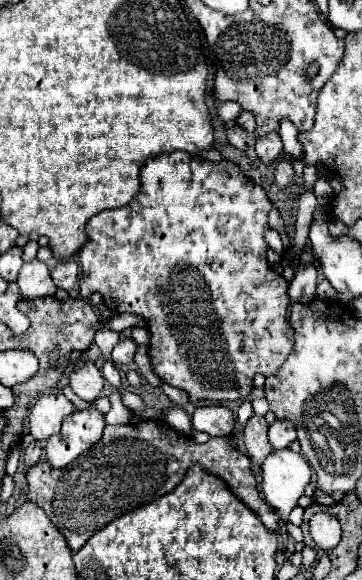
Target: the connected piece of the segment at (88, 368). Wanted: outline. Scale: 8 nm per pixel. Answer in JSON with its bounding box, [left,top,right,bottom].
[69,362,105,402]

